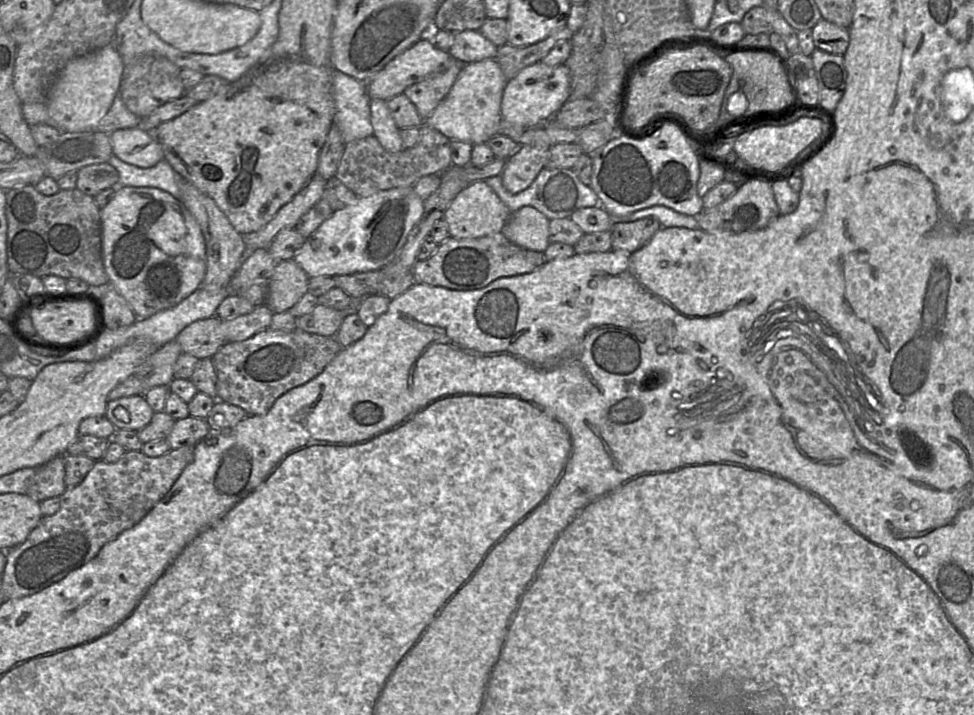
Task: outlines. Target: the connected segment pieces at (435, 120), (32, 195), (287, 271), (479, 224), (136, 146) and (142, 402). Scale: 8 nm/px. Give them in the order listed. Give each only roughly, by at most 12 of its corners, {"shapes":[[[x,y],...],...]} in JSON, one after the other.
{"shapes":[[[495,59],[466,63],[425,123],[487,143],[508,80]],[[77,188],[6,191],[11,275],[109,282],[101,208]],[[292,258],[268,279],[266,304],[289,310],[308,292],[309,276]],[[486,183],[468,185],[443,219],[450,237],[500,233],[511,211]],[[155,132],[110,133],[113,154],[148,168],[164,159]],[[144,395],[109,401],[116,429],[139,431],[153,413]]]}

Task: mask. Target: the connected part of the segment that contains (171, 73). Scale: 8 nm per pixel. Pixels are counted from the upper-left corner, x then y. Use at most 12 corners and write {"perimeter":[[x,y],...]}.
{"perimeter":[[156,55],[125,65],[119,93],[145,117],[185,94],[177,65]]}

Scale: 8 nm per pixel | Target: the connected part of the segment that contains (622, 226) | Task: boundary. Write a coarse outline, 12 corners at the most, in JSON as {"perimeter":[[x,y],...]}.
{"perimeter":[[655,217],[614,219],[612,250],[637,250],[660,228]]}

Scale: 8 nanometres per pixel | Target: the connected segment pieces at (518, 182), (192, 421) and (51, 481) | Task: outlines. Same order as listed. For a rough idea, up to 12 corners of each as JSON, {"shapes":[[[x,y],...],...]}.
{"shapes":[[[519,145],[501,173],[517,194],[549,160],[551,146]],[[206,419],[175,421],[166,440],[171,450],[195,446],[210,431]],[[64,456],[37,467],[25,494],[41,502],[66,488]]]}

